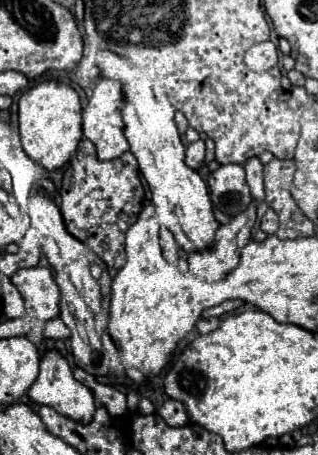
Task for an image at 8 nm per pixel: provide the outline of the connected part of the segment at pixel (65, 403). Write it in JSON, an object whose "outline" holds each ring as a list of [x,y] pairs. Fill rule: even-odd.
{"outline":[[[47,352],[45,358],[41,360],[41,372],[39,372],[35,384],[29,388],[29,398],[37,404],[47,404],[47,406],[55,408],[61,416],[69,416],[83,424],[91,422],[93,414],[97,410],[95,396],[91,394],[91,390],[87,386],[83,386],[81,382],[77,382],[73,378],[73,370],[59,352]]]}

